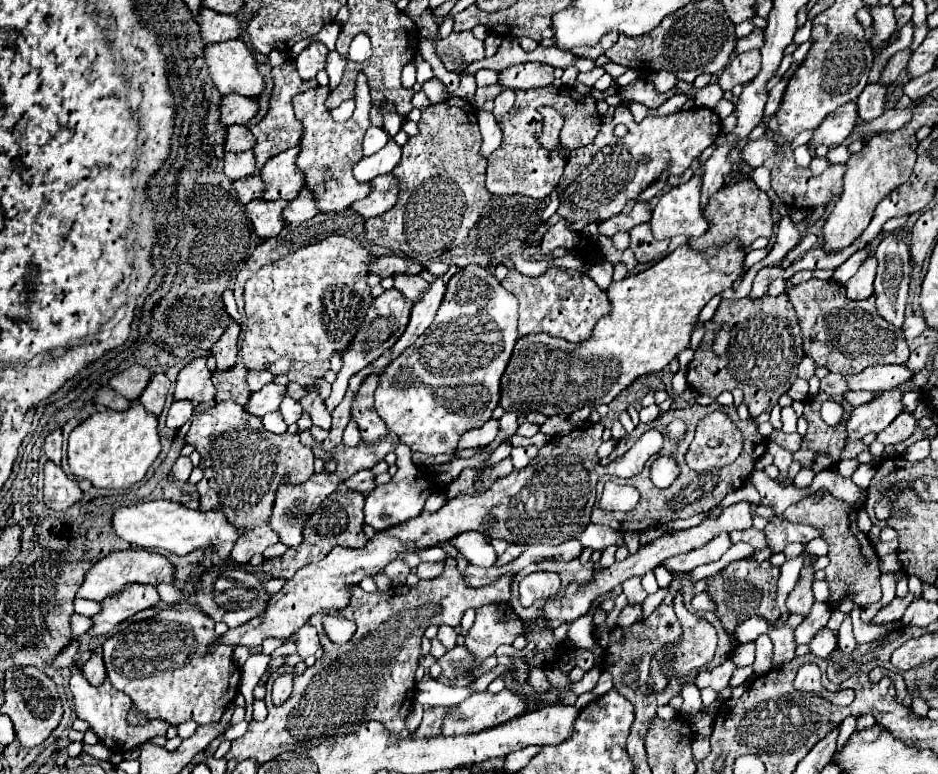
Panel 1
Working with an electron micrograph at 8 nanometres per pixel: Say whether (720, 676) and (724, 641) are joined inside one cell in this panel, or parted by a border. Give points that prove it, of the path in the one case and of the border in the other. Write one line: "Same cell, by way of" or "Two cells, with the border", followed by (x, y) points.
Two cells, with the border (705, 669), (711, 671), (711, 669), (715, 669), (715, 667), (722, 665), (723, 663), (725, 663), (725, 661), (727, 661), (727, 659), (730, 658)

